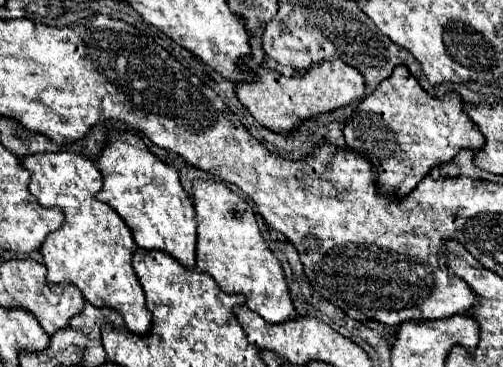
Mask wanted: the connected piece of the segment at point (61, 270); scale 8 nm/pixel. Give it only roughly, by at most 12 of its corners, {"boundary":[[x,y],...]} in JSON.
{"boundary":[[78,153],[20,157],[30,193],[64,225],[40,253],[48,281],[152,325],[128,225]]}

